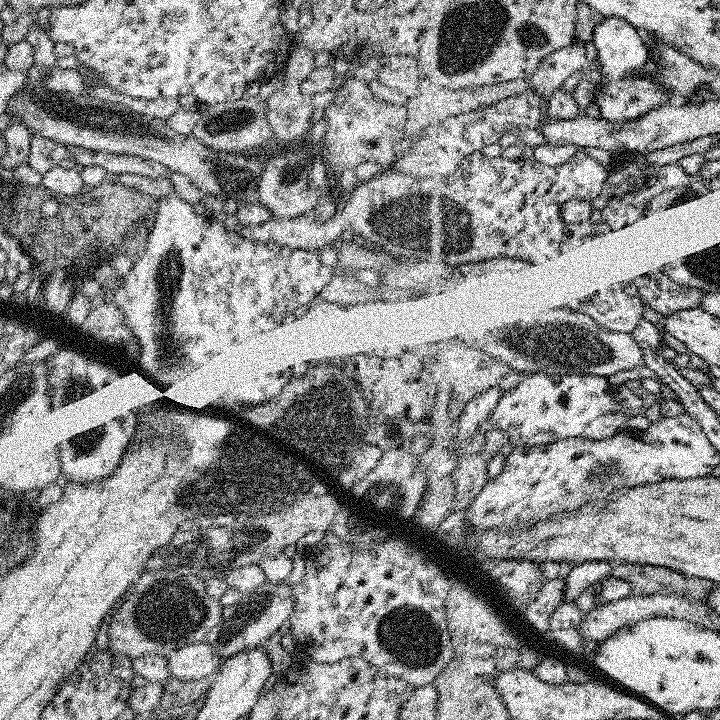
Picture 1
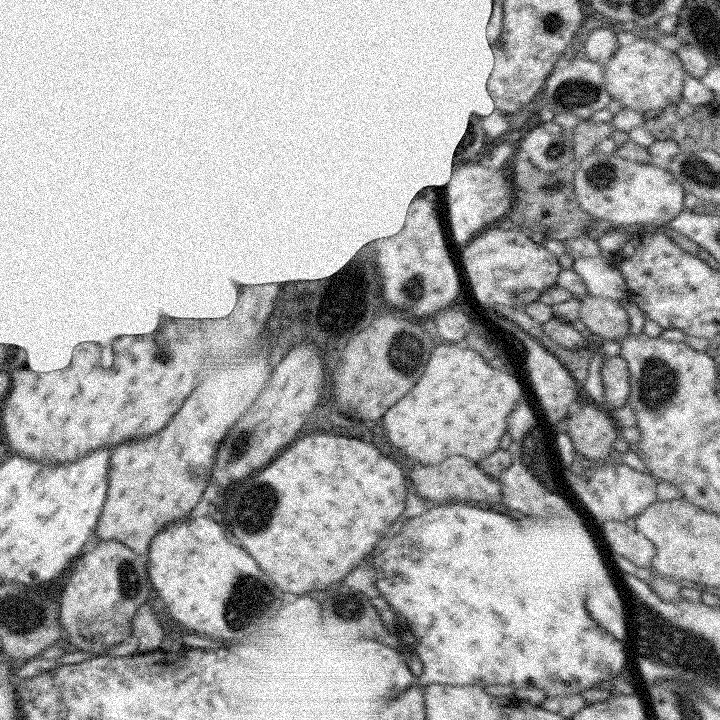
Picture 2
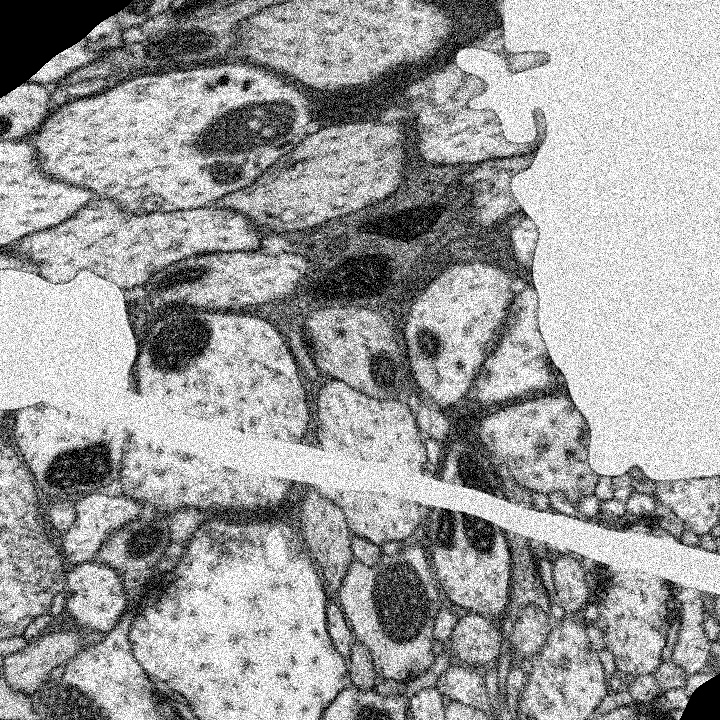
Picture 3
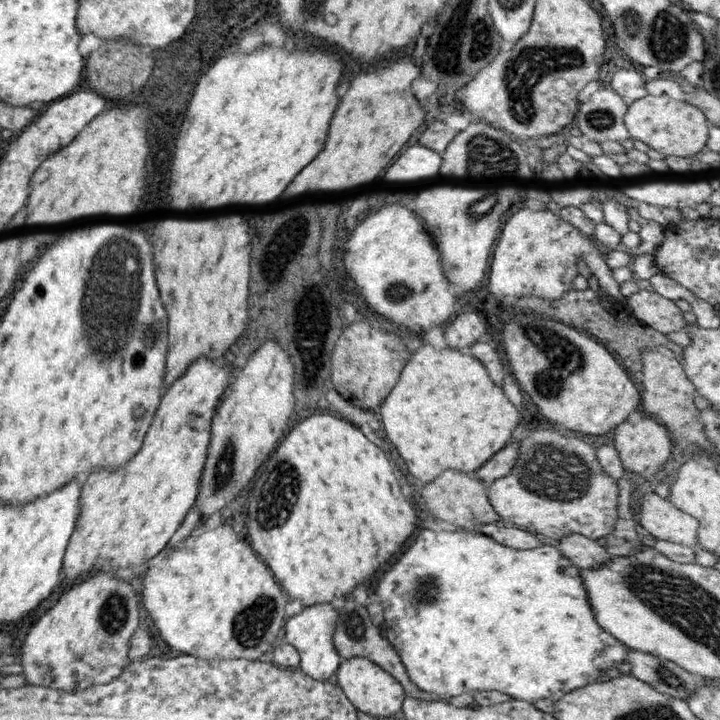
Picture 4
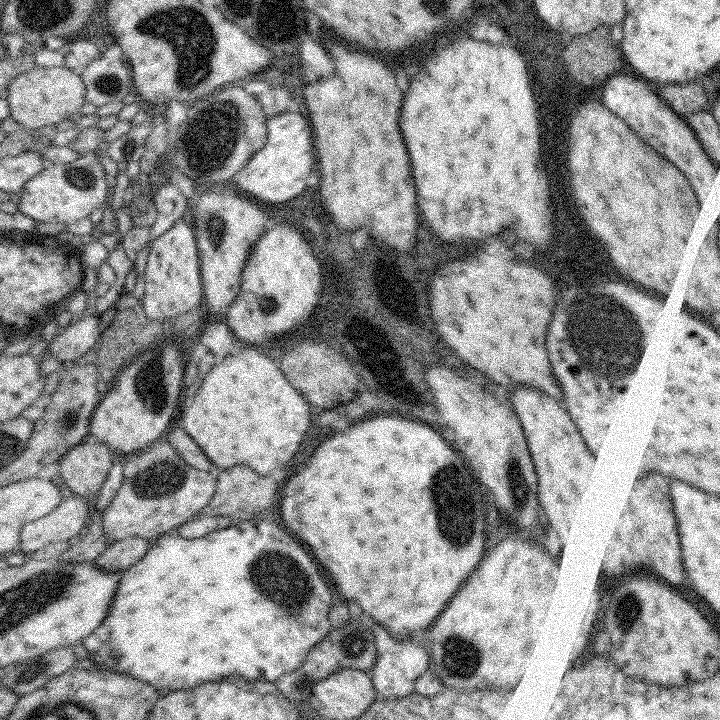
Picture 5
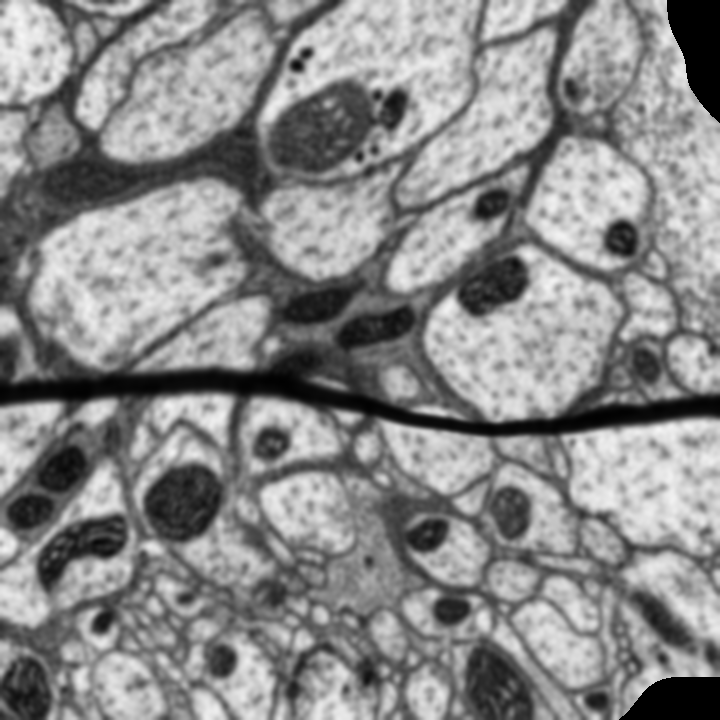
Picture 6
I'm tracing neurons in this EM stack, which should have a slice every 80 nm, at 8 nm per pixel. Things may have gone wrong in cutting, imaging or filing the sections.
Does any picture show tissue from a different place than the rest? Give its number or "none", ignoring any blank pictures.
1

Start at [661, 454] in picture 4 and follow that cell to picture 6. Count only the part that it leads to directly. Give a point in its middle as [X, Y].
[512, 578]

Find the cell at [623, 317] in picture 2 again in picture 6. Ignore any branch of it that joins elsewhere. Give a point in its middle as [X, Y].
[389, 631]

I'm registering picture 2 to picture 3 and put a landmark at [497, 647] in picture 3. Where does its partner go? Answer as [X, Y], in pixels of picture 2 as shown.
[610, 430]

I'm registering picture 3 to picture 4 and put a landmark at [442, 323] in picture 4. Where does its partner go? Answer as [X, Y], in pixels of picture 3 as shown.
[425, 402]

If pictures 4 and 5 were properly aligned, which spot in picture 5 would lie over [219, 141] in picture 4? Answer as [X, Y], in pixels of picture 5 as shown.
[498, 125]

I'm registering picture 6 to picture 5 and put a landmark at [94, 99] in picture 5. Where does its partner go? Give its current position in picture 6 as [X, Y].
[125, 638]

